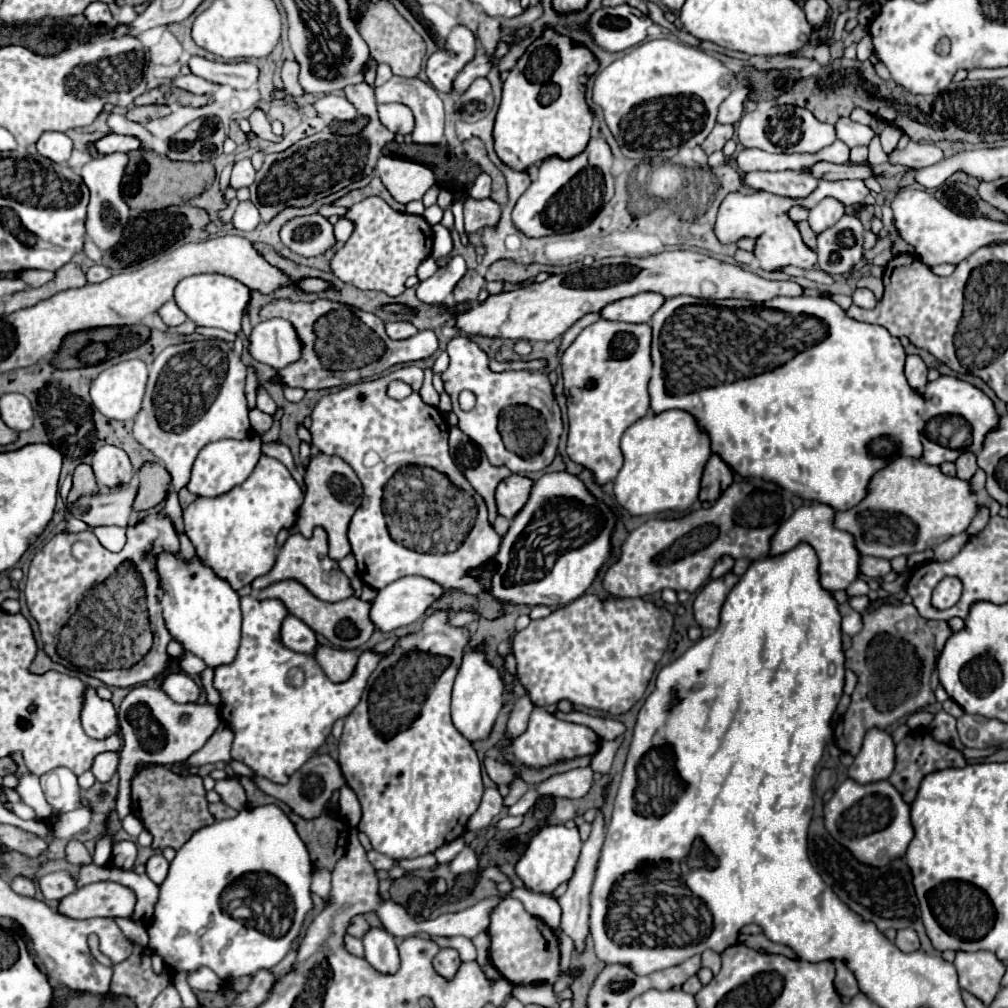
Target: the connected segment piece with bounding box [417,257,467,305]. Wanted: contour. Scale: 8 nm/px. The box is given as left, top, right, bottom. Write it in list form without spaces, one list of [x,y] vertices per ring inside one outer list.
[[[451,257],[447,261],[447,265],[441,265],[433,277],[429,277],[417,285],[417,299],[427,305],[443,303],[451,295],[455,283],[465,275],[465,271],[467,271],[465,259]]]

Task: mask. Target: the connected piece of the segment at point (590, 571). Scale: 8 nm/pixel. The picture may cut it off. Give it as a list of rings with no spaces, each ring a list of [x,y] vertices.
[[[545,473],[541,479],[533,483],[529,501],[525,507],[511,519],[509,531],[501,537],[501,545],[497,555],[493,557],[493,575],[489,595],[497,601],[509,605],[545,605],[545,607],[559,607],[579,599],[591,583],[597,579],[601,567],[611,557],[611,535],[617,525],[615,511],[597,499],[585,483],[567,473]]]

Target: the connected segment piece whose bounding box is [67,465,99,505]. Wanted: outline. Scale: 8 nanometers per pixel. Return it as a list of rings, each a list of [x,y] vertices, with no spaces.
[[[79,465],[73,473],[73,489],[67,497],[67,505],[73,505],[83,495],[95,495],[99,493],[99,487],[95,483],[93,469],[89,465]]]

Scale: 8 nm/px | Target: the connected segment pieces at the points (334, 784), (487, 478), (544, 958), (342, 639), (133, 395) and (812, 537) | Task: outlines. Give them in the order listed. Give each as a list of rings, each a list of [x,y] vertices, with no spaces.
[[[313,755],[303,767],[301,771],[295,771],[289,779],[287,785],[275,785],[273,781],[265,779],[265,777],[255,777],[255,785],[265,791],[267,795],[287,803],[297,815],[301,815],[303,819],[315,819],[317,815],[323,813],[323,805],[331,799],[335,789],[341,789],[345,785],[345,777],[341,775],[339,763],[333,761],[329,755]]]
[[[451,427],[449,431],[449,447],[455,465],[463,471],[463,475],[473,485],[473,489],[485,499],[488,520],[493,523],[497,517],[495,489],[505,477],[511,475],[511,471],[507,467],[493,467],[487,461],[483,449],[457,427]]]
[[[503,897],[499,905],[493,907],[489,913],[489,963],[513,985],[533,985],[533,983],[549,983],[553,985],[555,995],[559,995],[563,989],[571,987],[571,983],[581,977],[583,969],[577,967],[575,971],[561,973],[561,951],[559,941],[551,933],[551,927],[547,927],[539,917],[533,917],[527,913],[521,901],[513,897]]]
[[[289,579],[289,581],[279,581],[279,583],[273,583],[265,589],[261,589],[257,593],[257,599],[279,599],[279,601],[283,601],[291,615],[295,615],[297,619],[307,623],[313,631],[321,633],[333,647],[355,651],[355,649],[363,647],[375,631],[375,623],[369,617],[371,603],[361,601],[359,597],[349,597],[349,599],[343,599],[343,601],[337,601],[337,603],[325,603],[325,601],[317,599],[315,595],[311,595],[309,589],[303,587],[301,583]]]
[[[141,359],[121,361],[93,381],[91,401],[109,419],[133,419],[141,409],[145,383],[147,365]]]
[[[811,503],[799,507],[783,525],[777,535],[773,535],[771,555],[785,553],[793,549],[797,543],[809,543],[819,555],[819,571],[821,571],[821,585],[827,591],[847,589],[859,575],[861,575],[861,553],[857,551],[853,535],[835,527],[835,509],[825,503]]]

